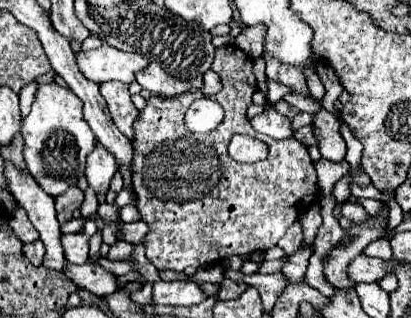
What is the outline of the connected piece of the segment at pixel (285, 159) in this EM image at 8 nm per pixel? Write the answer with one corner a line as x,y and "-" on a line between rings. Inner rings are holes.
237,46
217,48
215,60
211,66
213,72
221,76
223,88
221,92
209,96
225,110
223,122
207,134
191,132
183,116
187,108
198,98
204,97
201,92
184,93
175,98
147,98
145,108
137,114
137,122
133,122
135,134
131,140
133,146
133,190
137,194
137,210
141,220
149,226
149,232
143,238
145,256
157,270
175,270
183,272
185,268
201,268
205,264
221,262
233,254
249,254
249,252
265,252
277,244
277,240
285,234
285,230
297,220
301,210
309,206
309,202
317,200
317,172
313,160
307,154
307,148
295,140
273,140
265,134
259,134
251,128
245,112
251,104
251,96
257,90
257,78
253,74
253,58
-
233,134
251,134
269,146
269,156
257,164
239,164
231,160
227,154
227,146

